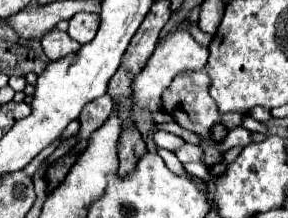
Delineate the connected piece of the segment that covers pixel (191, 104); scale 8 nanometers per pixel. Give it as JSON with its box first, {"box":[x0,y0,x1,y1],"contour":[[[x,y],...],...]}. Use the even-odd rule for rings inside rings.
{"box":[161,69,245,141],"contour":[[[199,69],[199,71],[181,71],[179,77],[175,75],[175,79],[169,85],[169,89],[161,97],[163,99],[163,111],[169,113],[179,127],[183,127],[187,131],[193,131],[203,141],[213,141],[211,129],[215,125],[221,123],[227,131],[231,131],[235,127],[239,127],[243,123],[243,119],[245,119],[243,113],[219,113],[215,101],[209,95],[209,87],[211,87],[211,79],[209,79],[209,75],[207,75],[205,69]]]}

